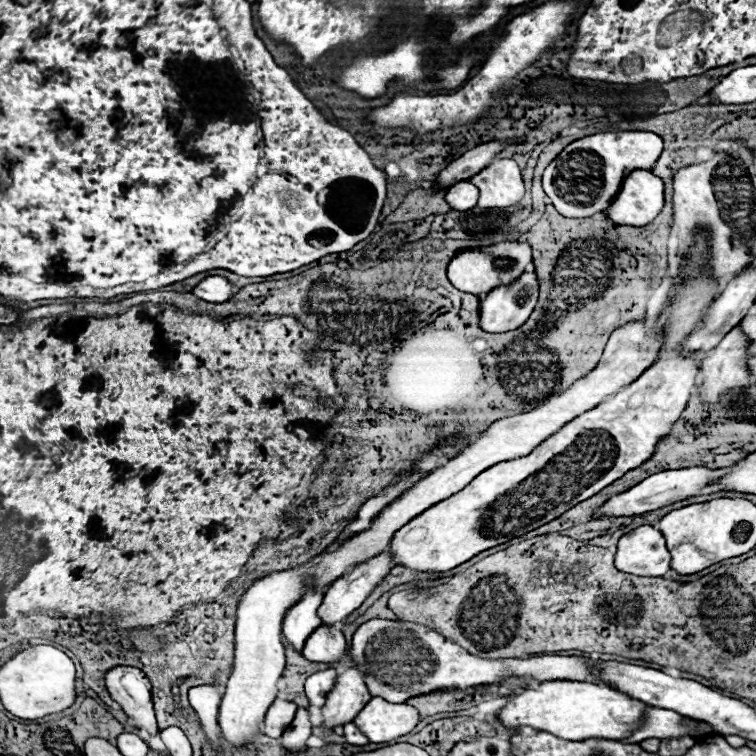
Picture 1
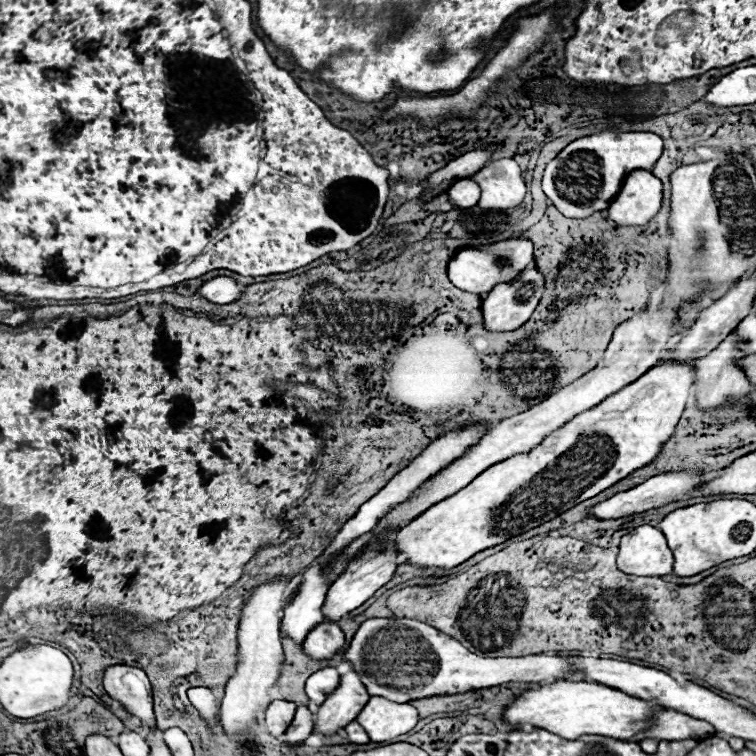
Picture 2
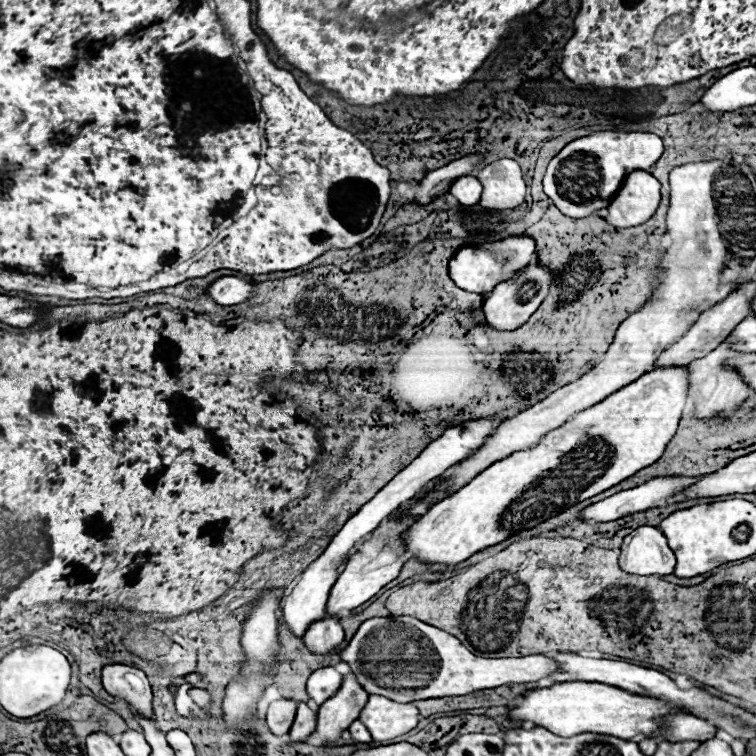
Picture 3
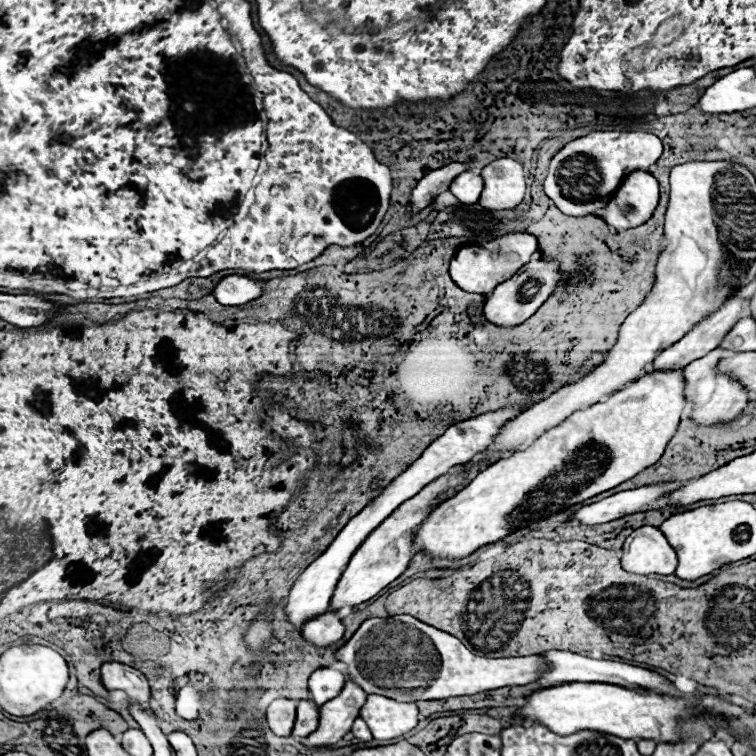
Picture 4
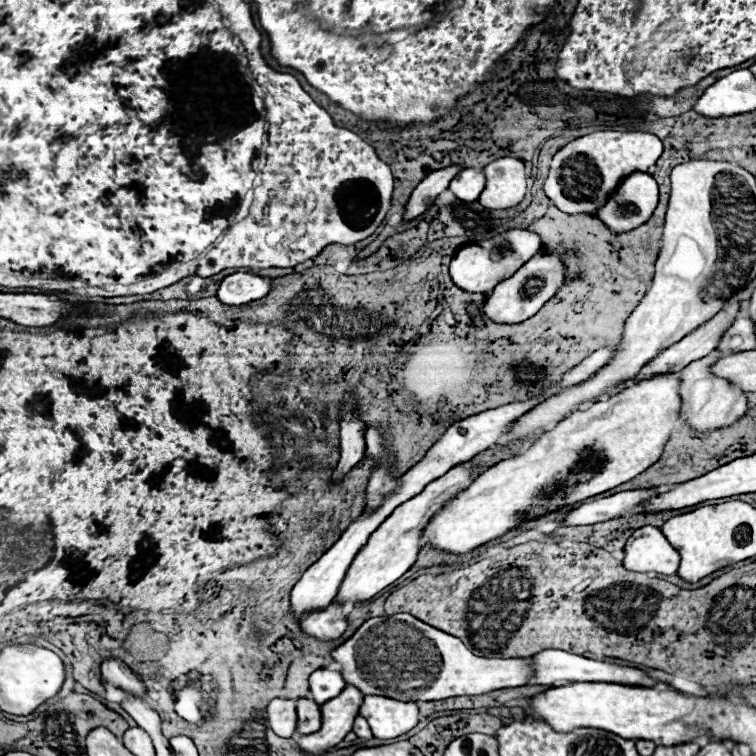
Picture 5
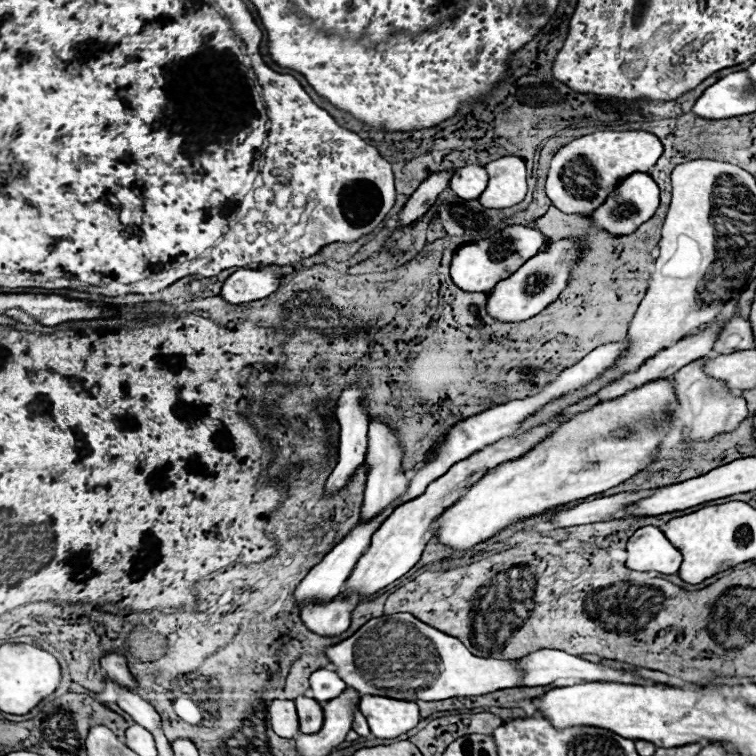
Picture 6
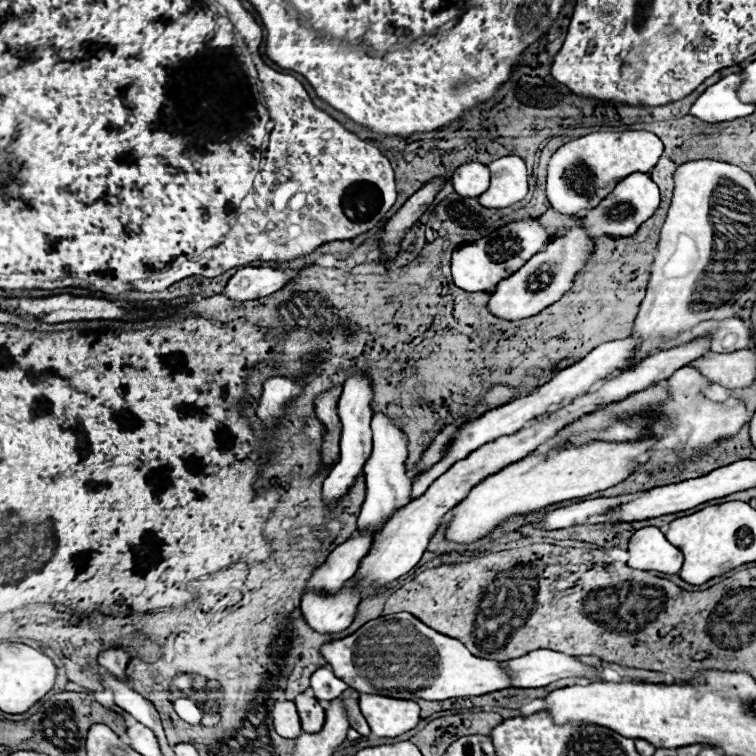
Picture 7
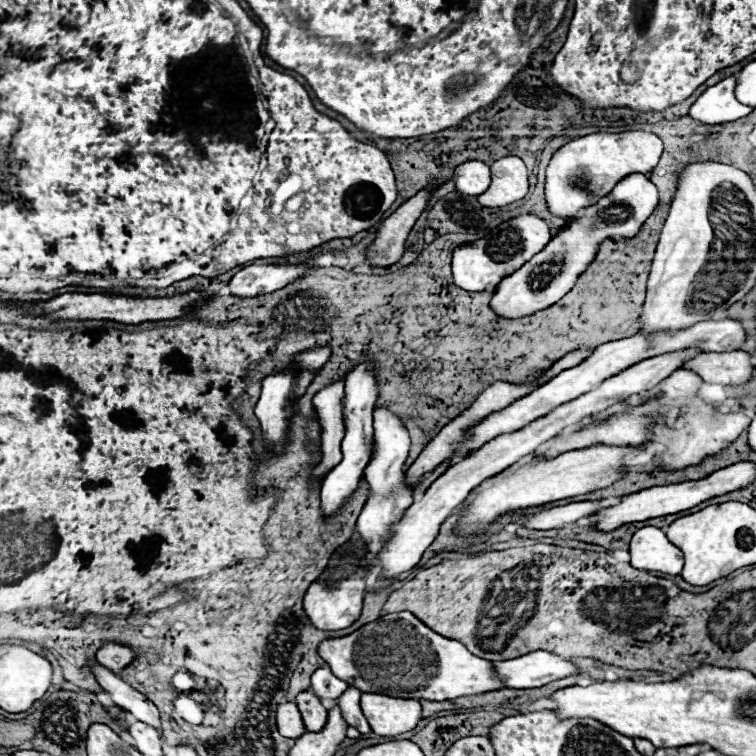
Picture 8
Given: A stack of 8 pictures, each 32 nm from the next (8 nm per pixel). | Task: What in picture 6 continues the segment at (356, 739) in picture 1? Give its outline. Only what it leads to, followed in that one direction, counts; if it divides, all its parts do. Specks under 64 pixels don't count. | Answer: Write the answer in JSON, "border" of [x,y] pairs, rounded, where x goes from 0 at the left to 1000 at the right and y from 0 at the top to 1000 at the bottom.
{"border":[[[471,939],[468,942],[468,955],[466,955],[466,966],[471,968],[471,971],[476,971],[479,976],[489,976],[489,963],[487,963],[487,958],[484,958],[484,952],[481,952],[481,947]]]}

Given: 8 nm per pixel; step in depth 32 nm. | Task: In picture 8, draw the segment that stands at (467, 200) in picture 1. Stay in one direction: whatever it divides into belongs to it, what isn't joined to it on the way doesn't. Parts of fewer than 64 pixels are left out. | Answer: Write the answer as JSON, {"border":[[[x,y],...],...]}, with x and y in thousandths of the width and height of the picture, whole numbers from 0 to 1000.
{"border":[[[622,212],[603,222],[598,238],[603,243],[603,251],[611,257],[635,259],[648,243],[648,220],[635,212]]]}

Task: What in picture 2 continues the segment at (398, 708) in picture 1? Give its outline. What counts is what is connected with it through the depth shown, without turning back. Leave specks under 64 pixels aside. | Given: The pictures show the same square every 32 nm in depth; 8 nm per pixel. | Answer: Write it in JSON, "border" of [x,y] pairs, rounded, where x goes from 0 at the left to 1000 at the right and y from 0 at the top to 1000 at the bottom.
{"border":[[[492,921],[471,947],[492,981],[511,981],[542,968],[553,958],[553,939],[542,931],[524,931],[505,921]]]}

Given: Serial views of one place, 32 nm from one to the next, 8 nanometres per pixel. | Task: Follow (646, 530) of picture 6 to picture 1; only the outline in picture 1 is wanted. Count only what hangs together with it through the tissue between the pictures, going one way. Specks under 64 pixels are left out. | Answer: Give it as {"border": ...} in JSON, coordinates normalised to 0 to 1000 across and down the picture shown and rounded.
{"border":[[[852,693],[820,709],[812,749],[828,759],[857,765],[886,757],[886,733],[873,701]]]}

